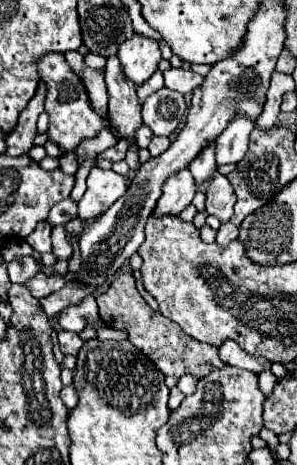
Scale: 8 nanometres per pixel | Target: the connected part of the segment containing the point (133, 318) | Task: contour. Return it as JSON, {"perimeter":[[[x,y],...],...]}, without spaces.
{"perimeter":[[[118,273],[118,277],[110,283],[110,287],[96,297],[100,319],[118,331],[126,331],[128,341],[132,341],[134,347],[138,347],[152,363],[166,375],[180,379],[182,375],[194,375],[196,379],[208,375],[214,369],[224,369],[228,363],[224,363],[218,355],[218,347],[200,343],[192,339],[190,335],[184,335],[176,323],[160,315],[160,311],[154,311],[148,307],[148,303],[142,299],[142,295],[136,289],[136,279],[132,273]]]}

